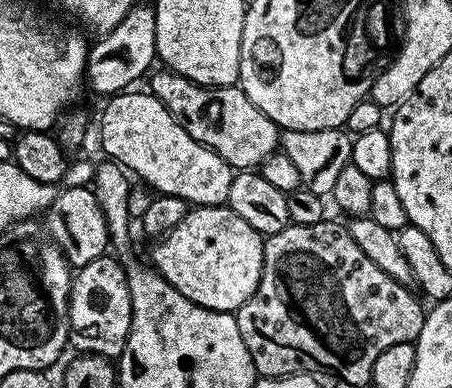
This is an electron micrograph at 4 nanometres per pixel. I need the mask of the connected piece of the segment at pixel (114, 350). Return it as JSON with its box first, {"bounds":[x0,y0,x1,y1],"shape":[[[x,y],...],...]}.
{"bounds":[68,254,132,358],"shape":[[[105,254],[75,269],[68,299],[68,343],[77,353],[119,358],[130,334],[132,307],[124,265],[115,255]]]}

